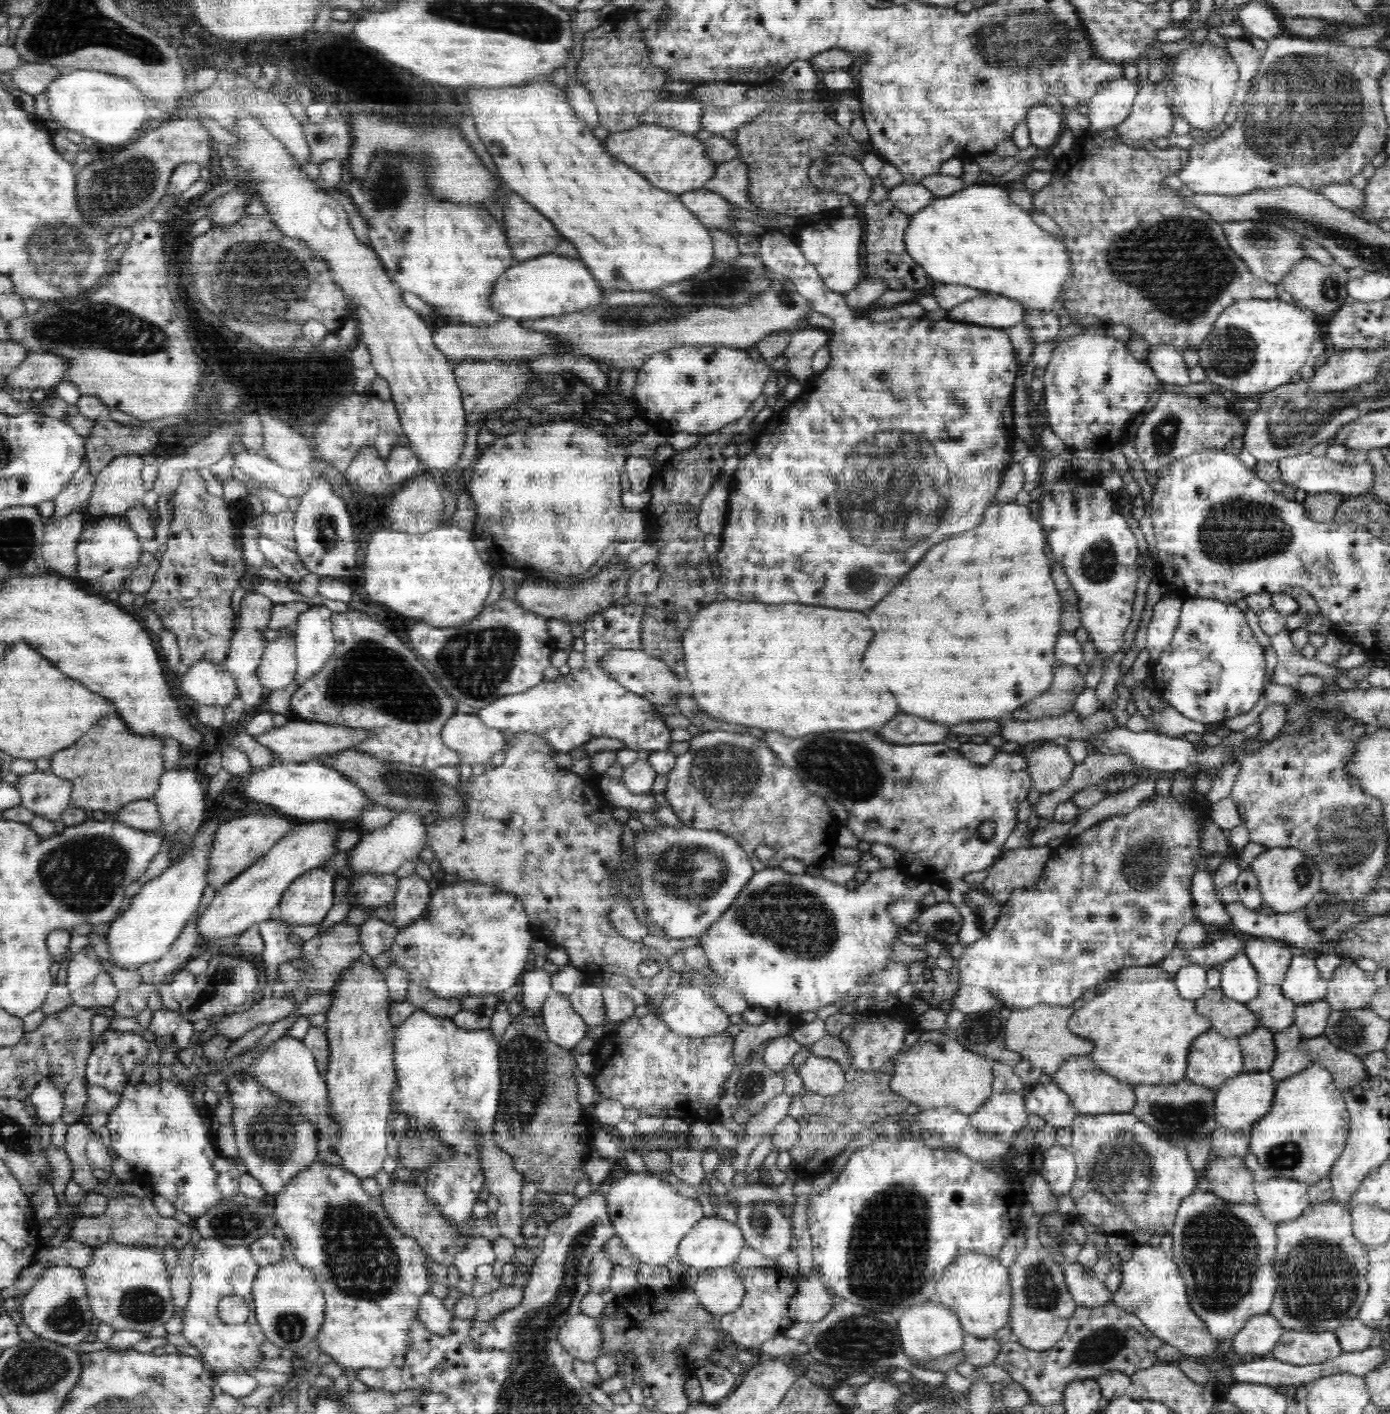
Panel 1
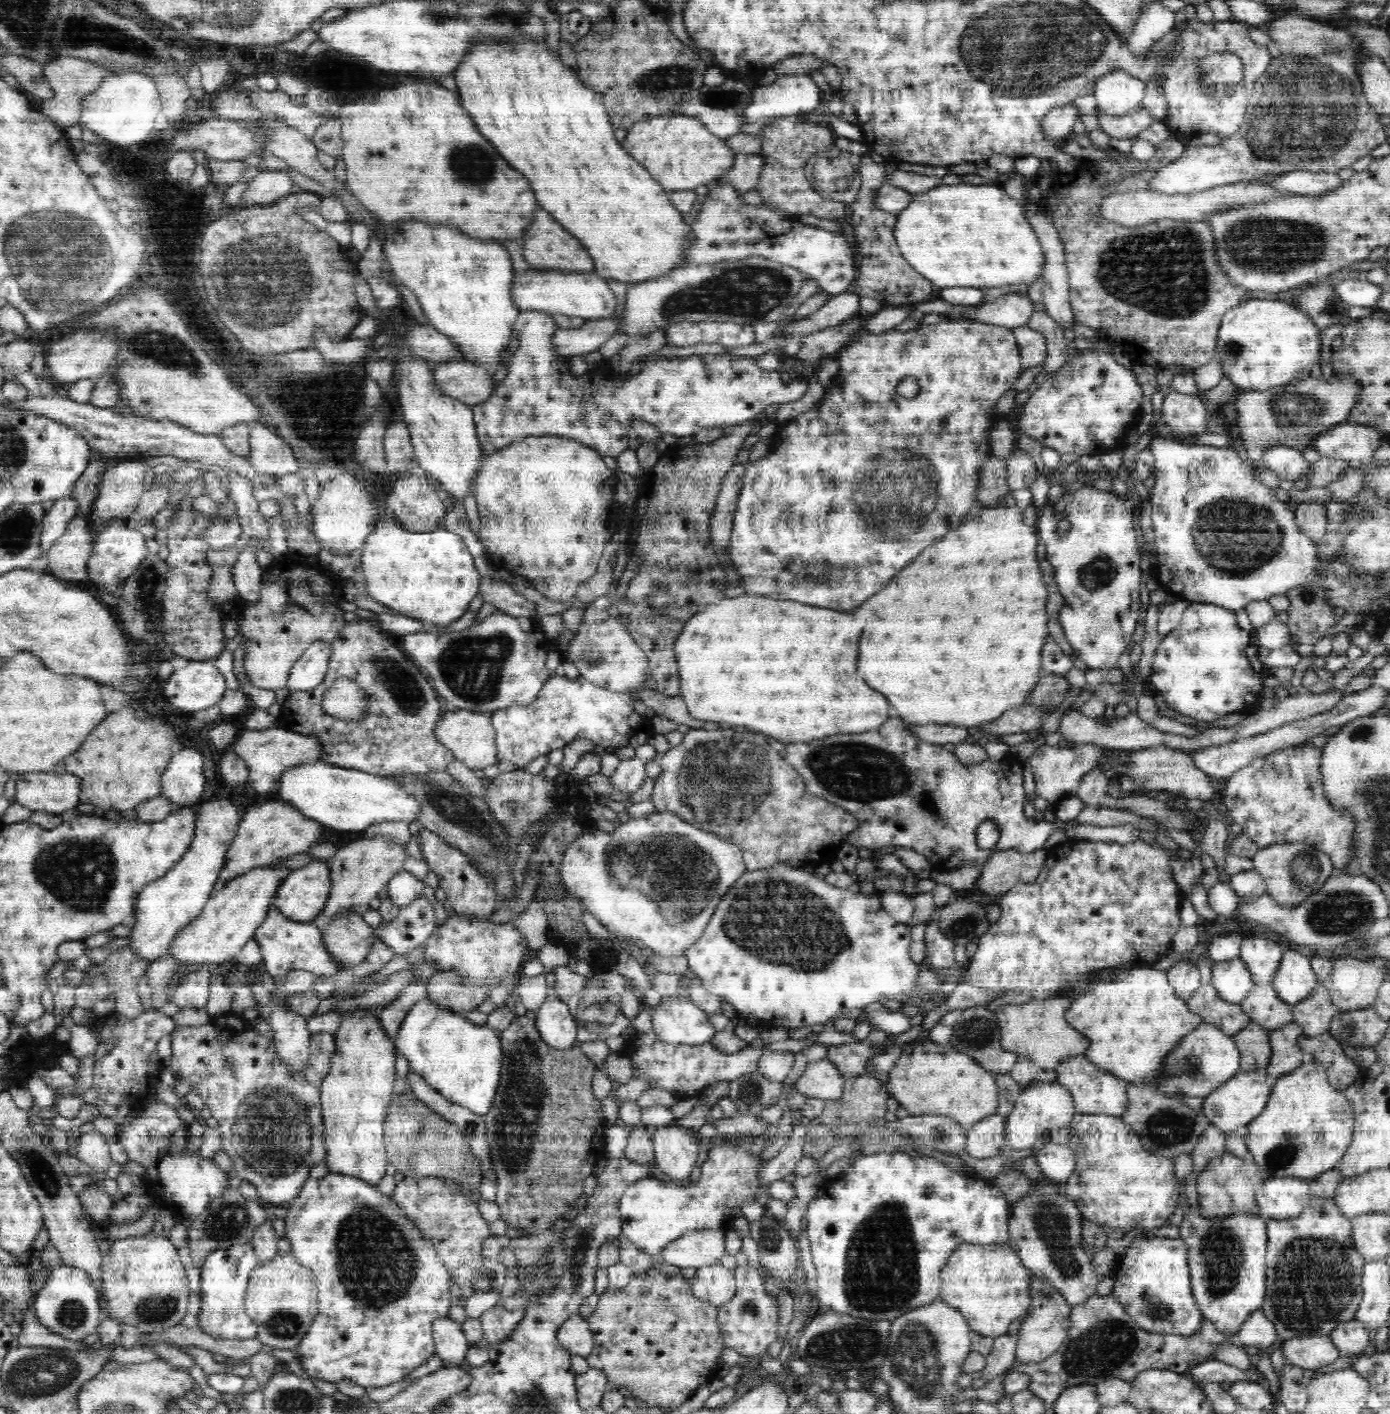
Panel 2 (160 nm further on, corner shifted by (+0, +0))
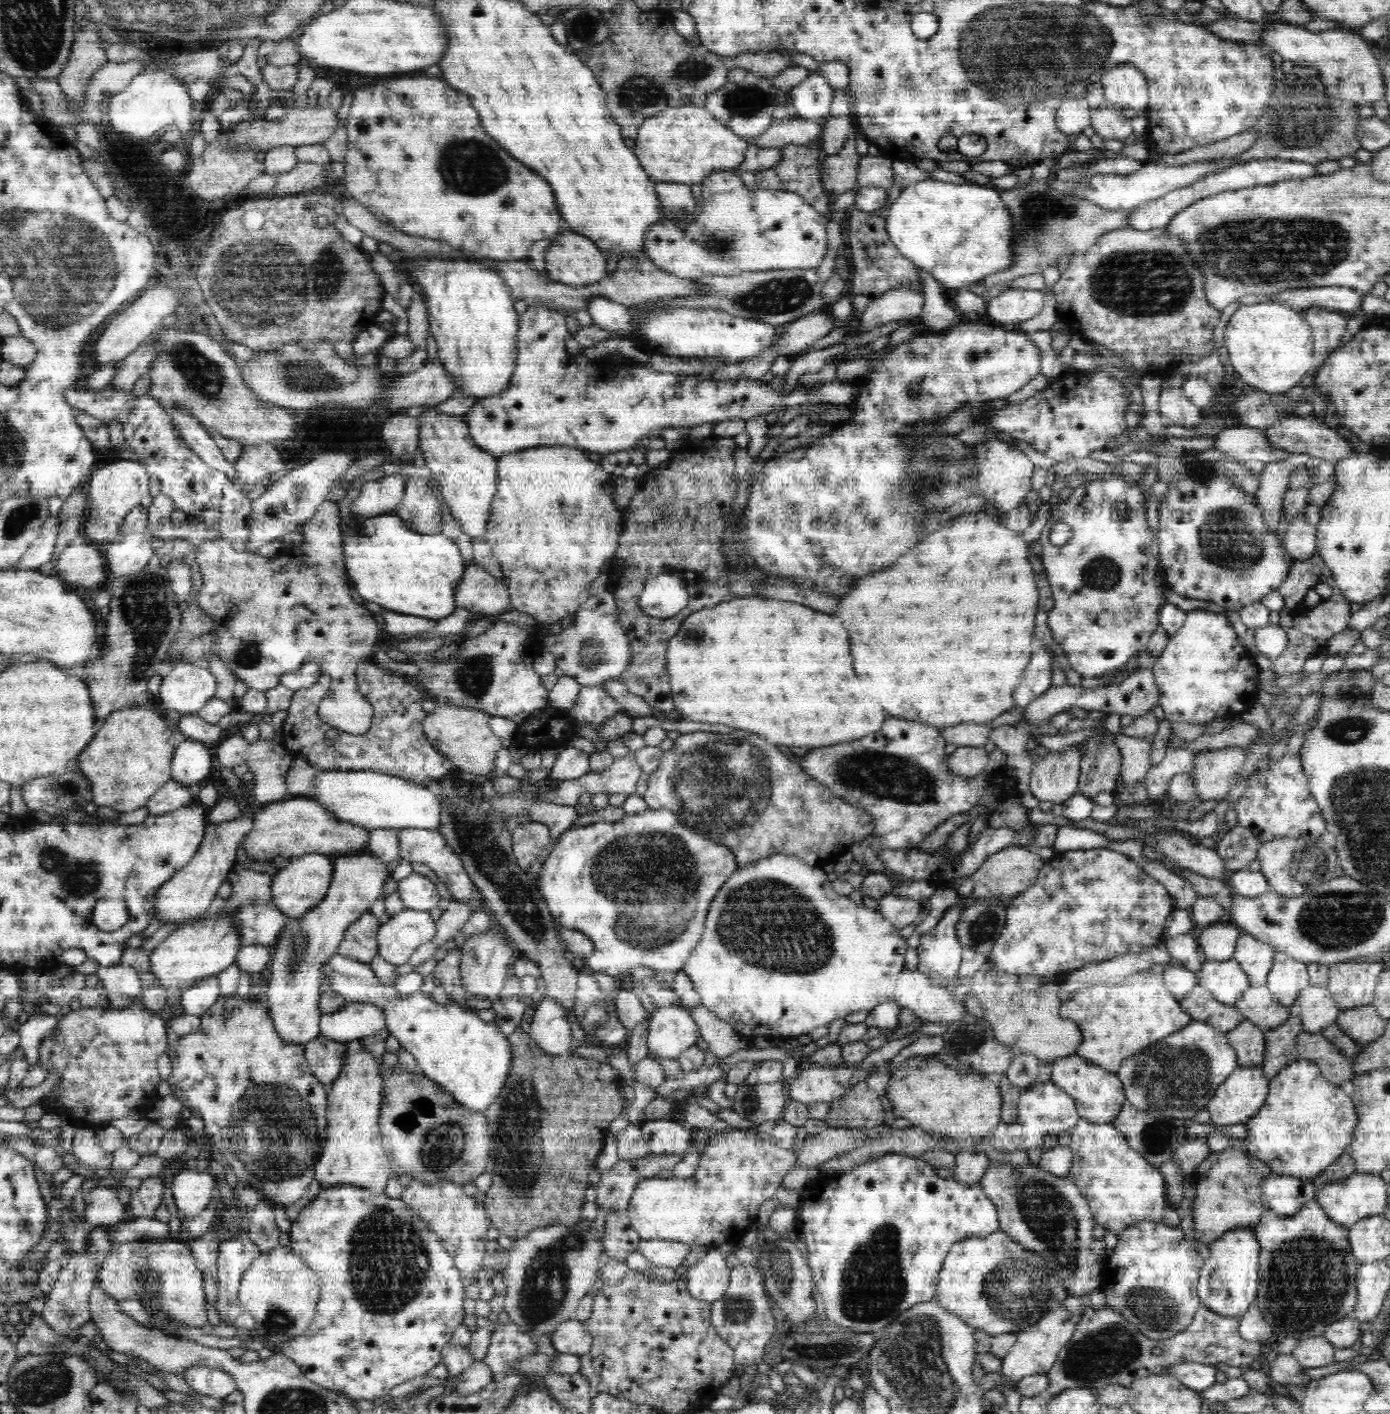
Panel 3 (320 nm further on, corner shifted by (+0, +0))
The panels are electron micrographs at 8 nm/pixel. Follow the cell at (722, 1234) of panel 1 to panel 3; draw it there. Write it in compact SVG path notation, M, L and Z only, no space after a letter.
M640 1240L639 1250L654 1266L678 1267L695 1245L676 1241Z

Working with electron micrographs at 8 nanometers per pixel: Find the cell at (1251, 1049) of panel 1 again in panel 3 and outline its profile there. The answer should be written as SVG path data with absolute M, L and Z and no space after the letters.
M1243 1021L1233 1031L1226 1033L1229 1045L1237 1054L1237 1063L1242 1067L1262 1067L1265 1057L1265 1030L1251 1021Z

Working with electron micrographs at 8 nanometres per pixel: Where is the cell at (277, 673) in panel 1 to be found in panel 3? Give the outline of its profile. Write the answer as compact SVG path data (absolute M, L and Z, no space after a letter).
M336 501L322 502L318 508L317 514L308 521L305 521L300 525L300 532L304 536L302 540L302 547L298 550L292 550L292 558L266 558L260 554L249 554L249 552L236 552L231 542L227 540L218 540L218 542L204 542L204 544L198 544L196 546L196 552L192 553L191 560L193 565L197 568L200 574L200 588L196 593L195 601L198 602L198 606L204 613L210 615L212 621L212 631L208 634L214 634L216 638L215 645L211 646L211 652L215 652L230 669L230 672L237 677L238 680L247 684L247 688L252 688L261 691L270 690L278 686L281 676L289 672L294 672L299 668L302 668L304 664L308 662L315 662L321 668L321 674L329 678L330 690L328 694L322 698L320 702L320 708L318 708L318 716L322 722L325 722L329 727L339 729L340 732L347 732L347 734L361 735L366 732L371 725L372 717L374 714L373 706L371 702L368 702L362 693L360 692L357 684L356 671L358 664L362 661L362 658L366 658L372 651L378 649L379 640L378 637L378 624L374 620L372 612L368 612L366 608L362 608L362 605L354 603L352 596L350 595L350 589L352 585L345 573L345 557L343 556L343 529L341 518L339 517L339 506Z

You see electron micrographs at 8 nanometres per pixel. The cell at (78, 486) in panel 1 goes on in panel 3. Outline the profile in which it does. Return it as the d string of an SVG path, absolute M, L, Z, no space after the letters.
M49 517L42 528L37 540L28 550L23 558L16 564L18 570L42 570L56 550L56 542L58 540L58 525L60 525L60 518Z

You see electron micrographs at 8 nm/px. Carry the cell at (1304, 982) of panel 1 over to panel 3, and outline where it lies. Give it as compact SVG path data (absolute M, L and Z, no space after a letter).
M1276 951L1272 970L1267 976L1267 988L1280 1004L1290 1007L1304 988L1311 985L1306 963Z

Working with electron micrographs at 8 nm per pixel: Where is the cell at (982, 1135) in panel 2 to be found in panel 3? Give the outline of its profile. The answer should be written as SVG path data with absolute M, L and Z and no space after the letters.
M959 1150L955 1153L955 1167L949 1173L955 1180L962 1184L978 1184L980 1178L984 1176L987 1168L991 1165L985 1152L976 1150Z

